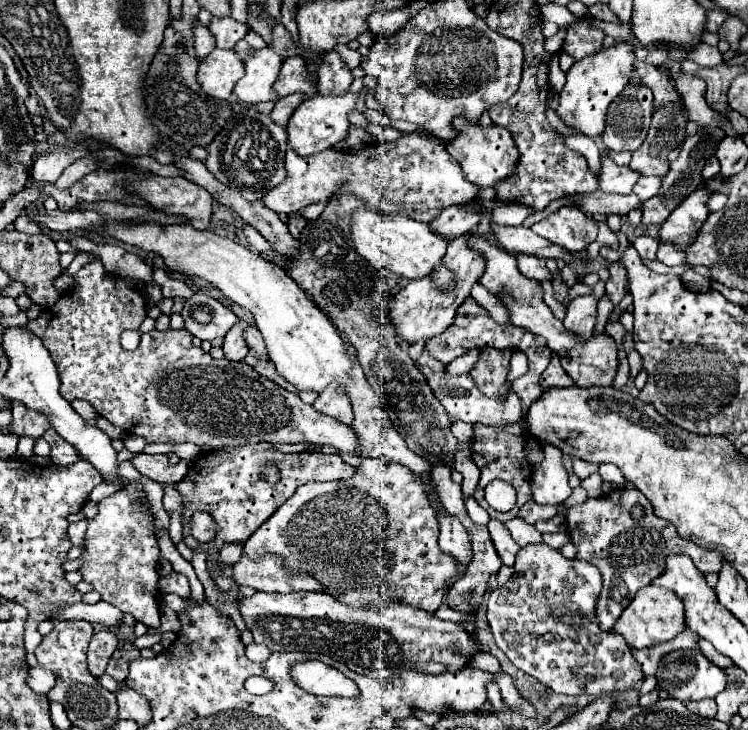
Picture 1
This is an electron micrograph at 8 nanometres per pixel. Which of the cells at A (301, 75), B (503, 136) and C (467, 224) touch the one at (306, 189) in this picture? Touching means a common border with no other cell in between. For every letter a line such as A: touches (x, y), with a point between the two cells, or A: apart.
A: apart
B: touches (461, 169)
C: touches (450, 204)

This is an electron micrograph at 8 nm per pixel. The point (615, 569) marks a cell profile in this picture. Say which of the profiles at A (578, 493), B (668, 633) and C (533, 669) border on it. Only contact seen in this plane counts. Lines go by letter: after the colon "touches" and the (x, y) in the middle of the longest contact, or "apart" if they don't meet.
A: touches (579, 504)
B: touches (629, 604)
C: touches (599, 593)

